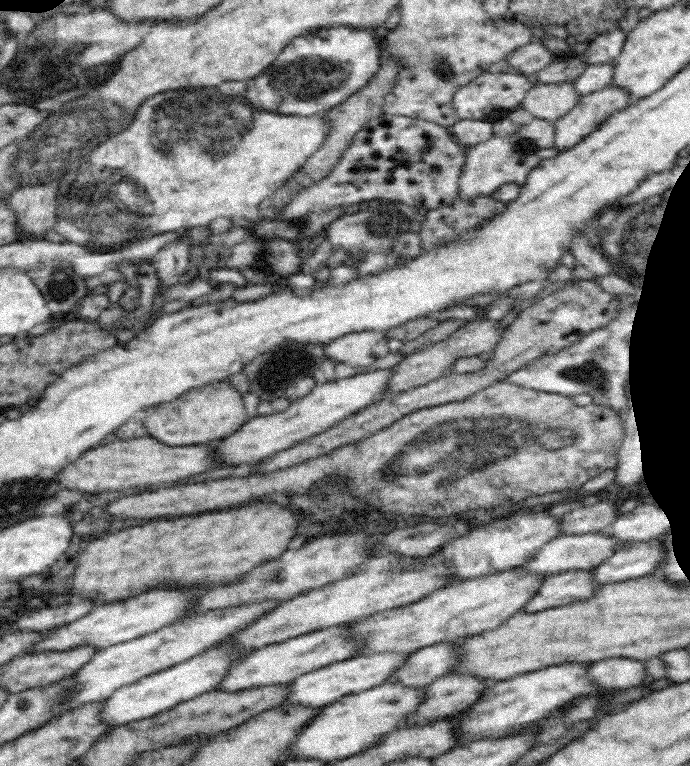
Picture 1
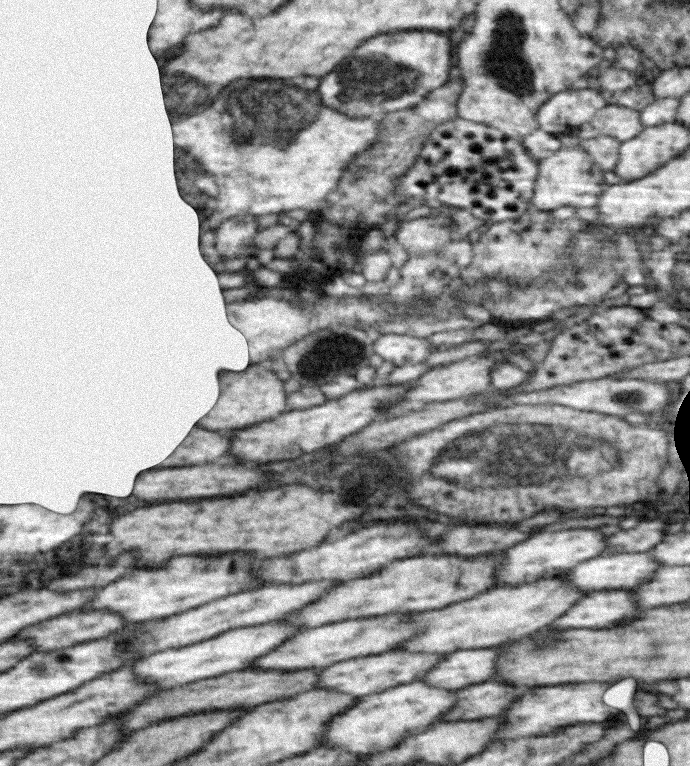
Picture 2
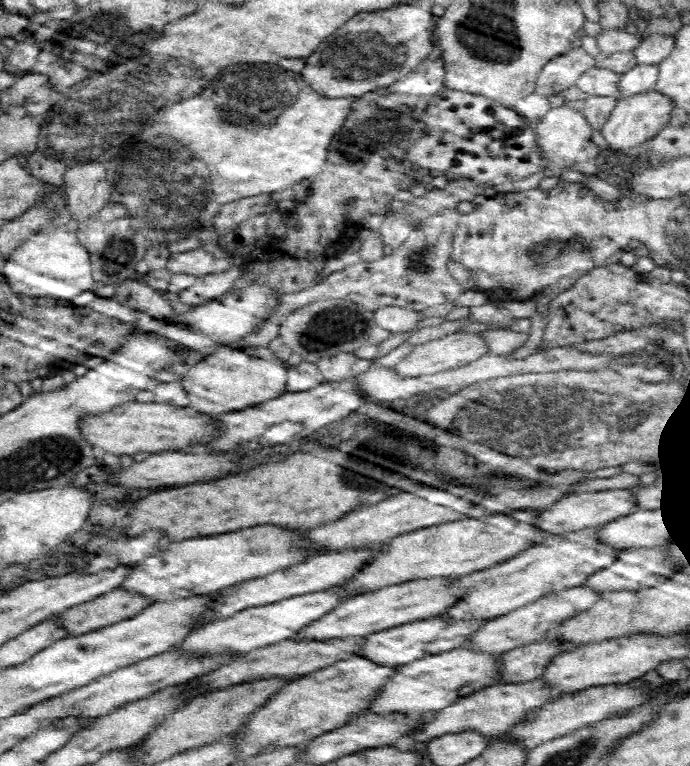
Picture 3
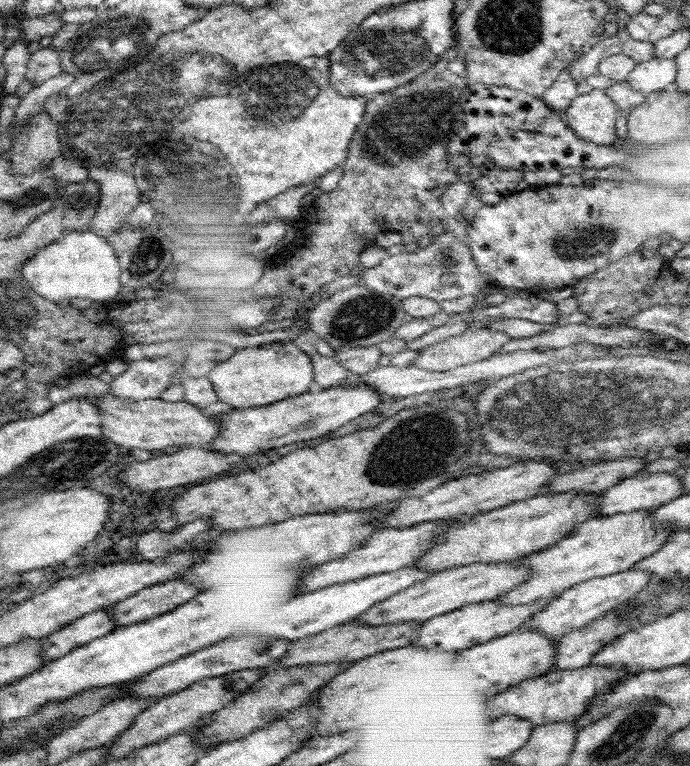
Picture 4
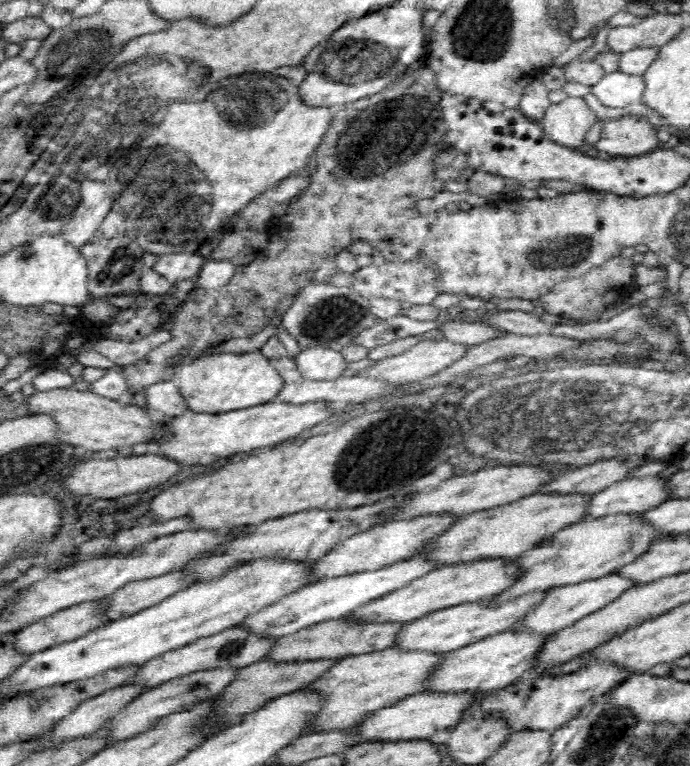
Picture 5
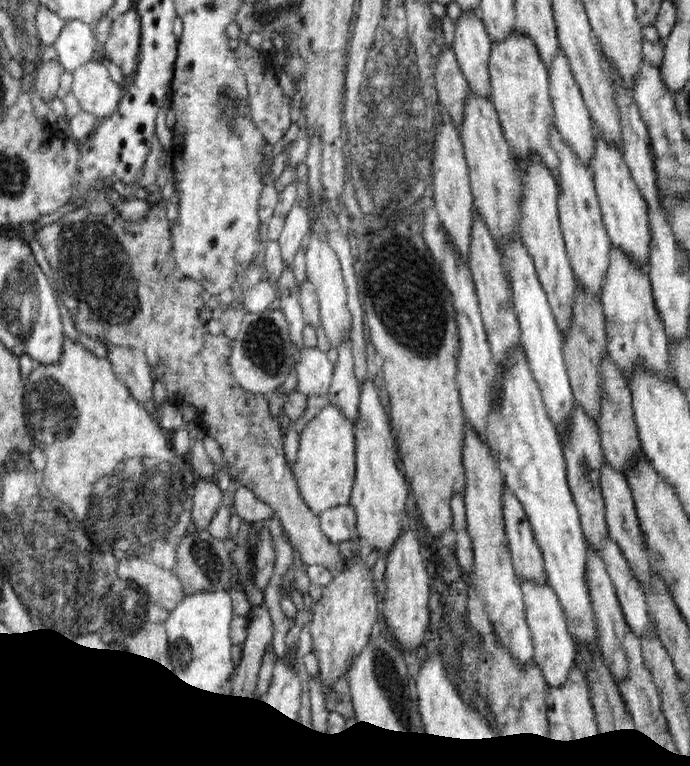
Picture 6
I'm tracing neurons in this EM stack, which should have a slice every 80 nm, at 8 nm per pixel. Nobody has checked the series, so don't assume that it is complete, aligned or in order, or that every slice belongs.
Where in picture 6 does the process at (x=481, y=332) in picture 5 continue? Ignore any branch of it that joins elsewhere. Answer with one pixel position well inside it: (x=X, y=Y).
(x=296, y=224)

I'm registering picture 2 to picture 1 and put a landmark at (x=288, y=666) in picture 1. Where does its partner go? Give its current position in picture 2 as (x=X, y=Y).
(x=302, y=660)

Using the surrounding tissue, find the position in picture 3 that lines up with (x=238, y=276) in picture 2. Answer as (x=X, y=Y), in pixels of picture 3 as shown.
(x=235, y=258)

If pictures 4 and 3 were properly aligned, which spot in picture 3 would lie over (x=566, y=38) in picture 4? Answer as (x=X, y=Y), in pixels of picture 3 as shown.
(x=541, y=48)

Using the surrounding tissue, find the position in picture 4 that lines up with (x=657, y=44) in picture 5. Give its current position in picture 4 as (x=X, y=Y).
(x=682, y=33)

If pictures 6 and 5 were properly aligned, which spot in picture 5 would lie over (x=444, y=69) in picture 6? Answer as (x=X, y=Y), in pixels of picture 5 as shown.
(x=626, y=463)

